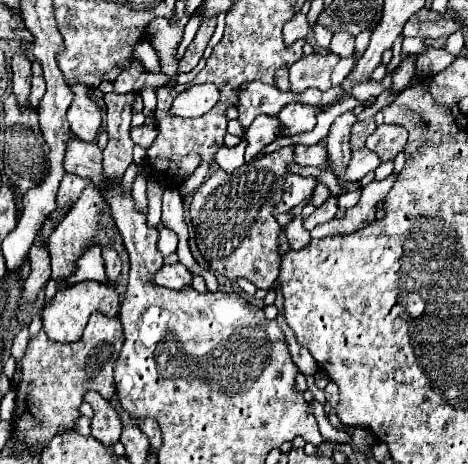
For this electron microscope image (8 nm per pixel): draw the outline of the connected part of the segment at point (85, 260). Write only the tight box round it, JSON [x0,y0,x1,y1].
[64,246,110,286]

